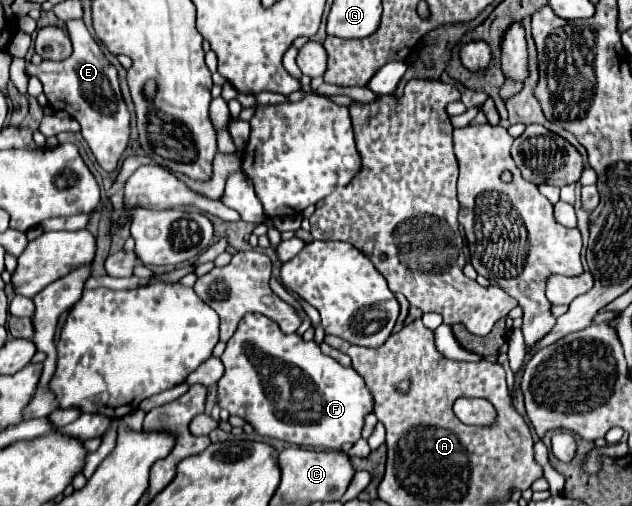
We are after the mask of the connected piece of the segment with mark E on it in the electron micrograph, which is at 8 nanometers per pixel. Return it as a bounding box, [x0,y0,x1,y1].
[27,18,131,172]

